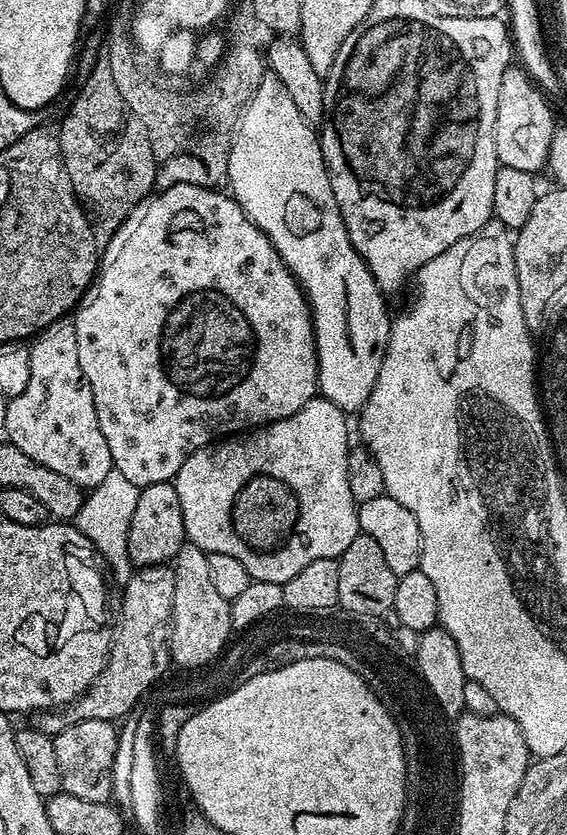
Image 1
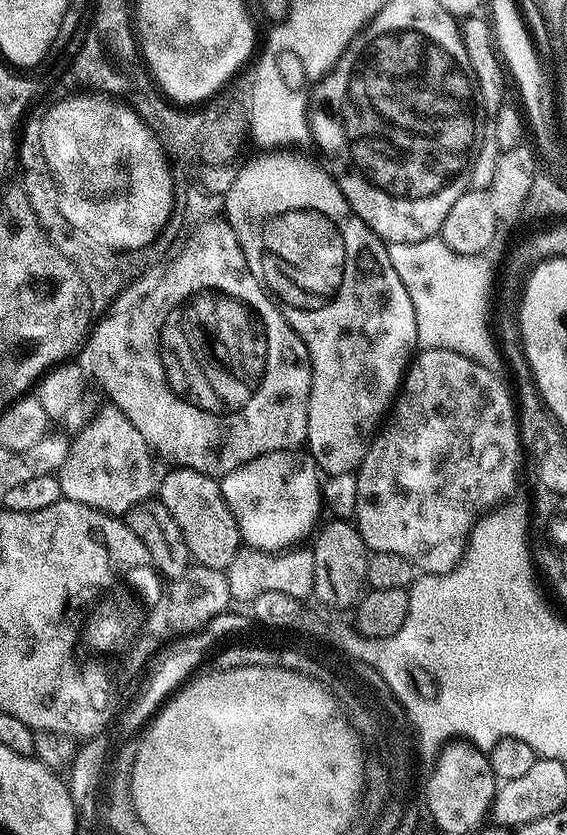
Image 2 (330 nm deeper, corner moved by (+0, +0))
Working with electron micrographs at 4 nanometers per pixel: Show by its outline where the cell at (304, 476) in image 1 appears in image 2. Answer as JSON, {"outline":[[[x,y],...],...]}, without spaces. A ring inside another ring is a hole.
{"outline":[[[293,450],[262,454],[223,476],[219,486],[241,541],[260,552],[280,554],[313,535],[320,512],[322,516],[321,483],[321,473],[307,451]]]}

